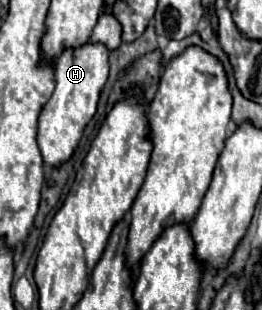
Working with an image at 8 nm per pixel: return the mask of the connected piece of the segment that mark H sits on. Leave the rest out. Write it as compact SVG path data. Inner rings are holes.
M85 44L73 50L69 48L55 62L55 92L39 116L39 132L37 132L37 142L45 164L59 168L73 156L77 144L81 142L85 126L97 112L97 102L107 82L107 76L109 76L109 50L103 44Z

